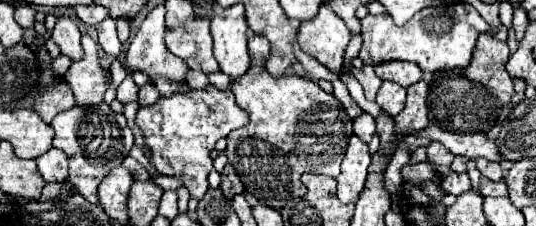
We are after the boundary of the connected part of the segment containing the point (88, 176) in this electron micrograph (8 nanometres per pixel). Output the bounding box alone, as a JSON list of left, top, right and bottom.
[52,104,134,206]

